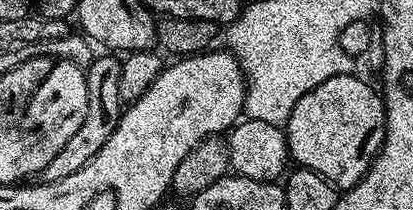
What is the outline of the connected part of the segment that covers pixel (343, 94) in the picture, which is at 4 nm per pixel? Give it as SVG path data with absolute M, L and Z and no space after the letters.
M356 73L340 74L339 76L331 76L331 80L323 80L323 84L319 84L319 88L311 88L311 92L307 92L307 96L303 96L303 100L299 100L299 104L295 104L295 108L291 112L289 121L285 123L283 129L285 138L289 141L289 157L298 167L306 170L314 170L319 176L326 178L329 183L336 186L338 191L344 192L349 190L355 184L359 184L361 177L368 172L369 167L374 158L382 151L385 143L385 98L377 95L363 79L357 78Z

